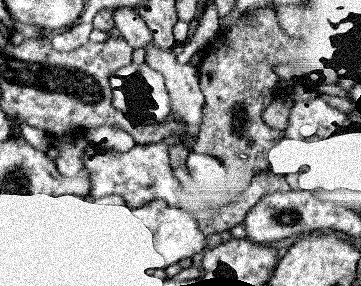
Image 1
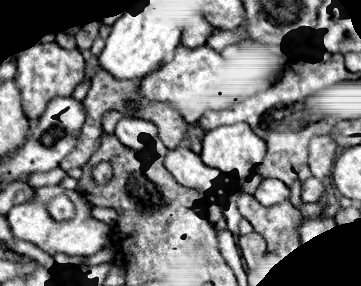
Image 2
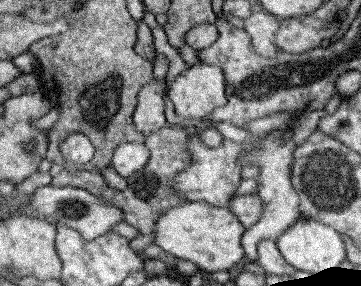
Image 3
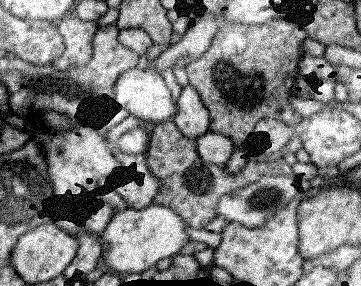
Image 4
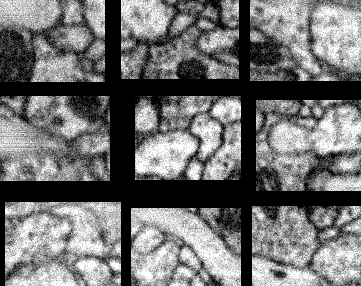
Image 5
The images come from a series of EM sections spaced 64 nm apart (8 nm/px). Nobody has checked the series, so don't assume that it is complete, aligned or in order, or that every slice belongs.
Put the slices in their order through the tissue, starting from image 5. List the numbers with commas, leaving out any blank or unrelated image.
5, 4, 3, 2, 1

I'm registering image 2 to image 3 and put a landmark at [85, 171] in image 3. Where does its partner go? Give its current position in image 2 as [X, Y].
[93, 154]

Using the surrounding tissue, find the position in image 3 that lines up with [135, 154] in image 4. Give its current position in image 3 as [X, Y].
[209, 153]

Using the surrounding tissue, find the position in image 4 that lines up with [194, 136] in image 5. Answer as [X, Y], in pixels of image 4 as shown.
[181, 119]

